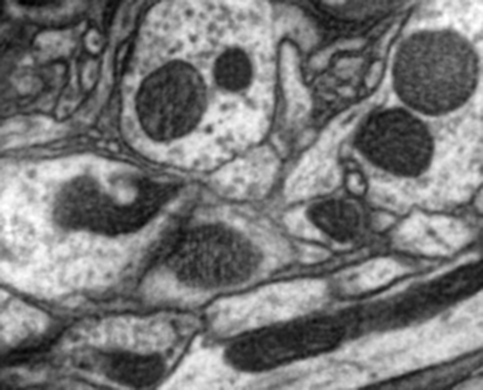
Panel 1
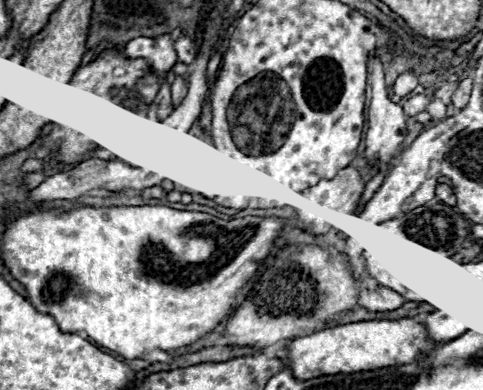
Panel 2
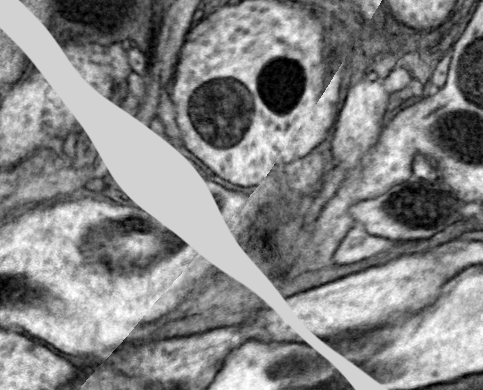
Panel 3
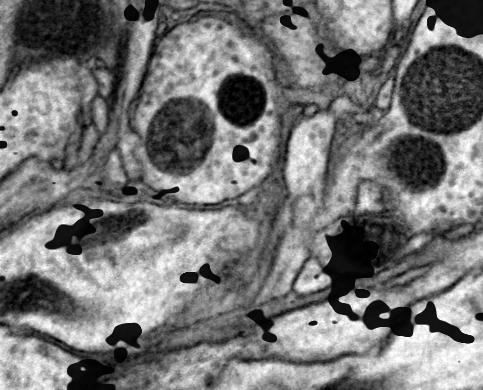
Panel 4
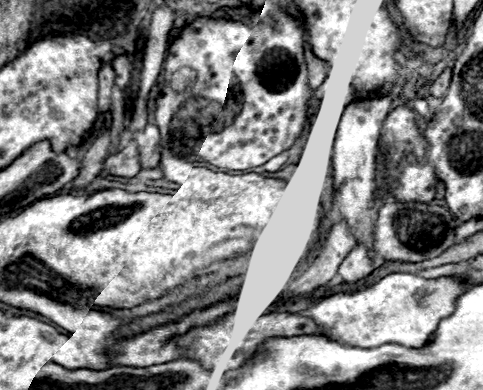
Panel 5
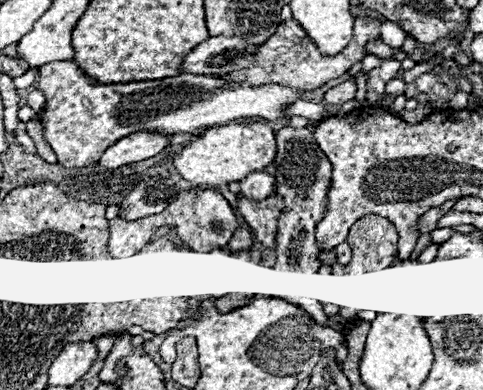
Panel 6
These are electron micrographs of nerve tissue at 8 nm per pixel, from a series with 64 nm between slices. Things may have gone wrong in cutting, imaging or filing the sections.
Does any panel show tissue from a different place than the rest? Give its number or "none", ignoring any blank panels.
6

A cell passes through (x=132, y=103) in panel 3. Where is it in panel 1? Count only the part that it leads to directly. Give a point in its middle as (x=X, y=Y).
(x=90, y=70)

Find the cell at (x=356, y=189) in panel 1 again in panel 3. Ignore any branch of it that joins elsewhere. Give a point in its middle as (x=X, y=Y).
(x=425, y=171)

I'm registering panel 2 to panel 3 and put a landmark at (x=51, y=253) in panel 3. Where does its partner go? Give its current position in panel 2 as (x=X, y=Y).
(x=113, y=258)

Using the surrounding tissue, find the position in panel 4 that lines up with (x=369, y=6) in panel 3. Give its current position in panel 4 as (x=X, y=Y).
(x=322, y=15)

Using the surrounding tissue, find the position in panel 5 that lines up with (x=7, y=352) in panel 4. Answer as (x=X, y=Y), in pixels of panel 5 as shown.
(x=1, y=330)

